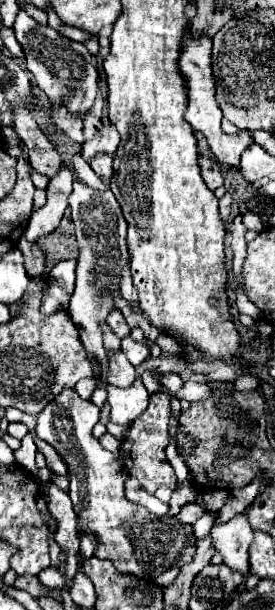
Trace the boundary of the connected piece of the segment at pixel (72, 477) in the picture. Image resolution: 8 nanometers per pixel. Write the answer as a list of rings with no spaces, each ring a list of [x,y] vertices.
[[[65,387],[59,397],[55,397],[39,415],[37,415],[37,427],[35,427],[35,435],[43,441],[47,441],[49,445],[53,445],[57,449],[57,453],[63,457],[63,461],[69,467],[69,497],[73,501],[73,509],[79,517],[81,529],[83,533],[95,533],[97,535],[97,547],[95,547],[95,555],[99,559],[111,559],[115,569],[119,573],[125,575],[135,575],[141,579],[147,579],[159,587],[171,585],[177,575],[181,573],[181,567],[191,563],[195,557],[195,549],[197,549],[197,537],[193,533],[193,525],[189,523],[181,523],[175,517],[157,517],[151,515],[147,509],[143,509],[141,505],[131,503],[125,493],[123,493],[123,483],[127,479],[125,473],[125,465],[121,461],[119,453],[111,453],[105,451],[99,441],[91,435],[91,429],[95,427],[95,423],[99,421],[99,407],[93,401],[81,399],[79,393],[75,391],[75,387]]]

